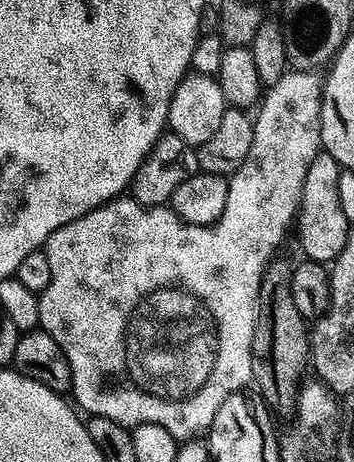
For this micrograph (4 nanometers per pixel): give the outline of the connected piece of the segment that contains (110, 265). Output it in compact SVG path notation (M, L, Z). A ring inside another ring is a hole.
M293 69L287 70L286 74L280 77L280 81L276 81L276 85L272 85L261 100L260 106L257 108L258 115L253 116L254 132L252 133L252 149L248 149L248 157L244 161L244 165L240 165L240 169L236 169L234 175L228 179L228 201L224 205L224 213L215 223L211 223L209 227L197 227L191 223L183 223L169 206L165 207L142 207L137 201L129 197L119 197L112 199L102 207L92 209L88 213L84 213L84 217L80 217L76 221L68 221L68 225L64 225L60 229L56 229L56 233L52 233L52 237L48 237L45 245L46 256L48 257L48 269L52 269L52 277L48 281L48 285L38 295L38 304L40 305L40 327L41 330L47 331L52 337L52 341L56 341L56 345L60 345L60 349L64 353L64 357L70 366L70 386L69 390L74 391L73 402L77 404L87 416L99 415L100 417L108 417L108 421L116 421L120 425L128 428L136 428L141 423L151 423L152 425L160 425L164 429L168 429L168 433L172 433L172 437L179 441L187 441L189 439L197 439L203 433L209 432L212 421L216 417L216 413L220 409L220 405L224 405L224 401L229 395L237 395L246 386L251 386L254 374L252 373L252 337L256 329L256 317L258 316L258 290L260 289L260 281L264 269L270 263L271 259L275 258L278 246L282 243L282 238L286 235L286 230L291 230L292 224L295 222L298 212L298 197L300 189L304 183L304 173L308 169L308 165L312 165L312 161L318 156L320 150L320 136L318 133L318 114L322 108L322 89L320 79L313 71L296 71Z

